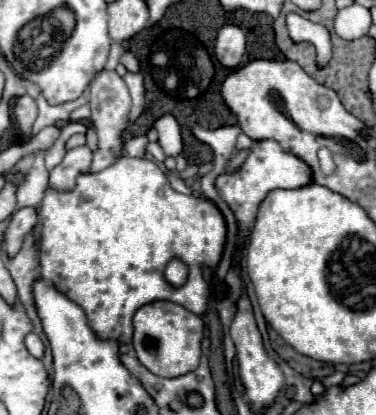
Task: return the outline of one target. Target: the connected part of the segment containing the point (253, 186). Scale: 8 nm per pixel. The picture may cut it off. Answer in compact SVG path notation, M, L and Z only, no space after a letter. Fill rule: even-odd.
M256 141L248 153L248 159L236 173L220 175L216 179L216 189L234 211L240 223L240 233L248 235L254 225L260 203L272 189L298 189L308 183L312 183L312 169L302 159L282 151L276 141Z

